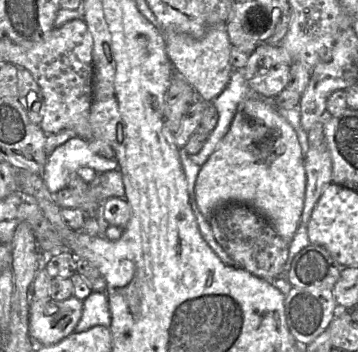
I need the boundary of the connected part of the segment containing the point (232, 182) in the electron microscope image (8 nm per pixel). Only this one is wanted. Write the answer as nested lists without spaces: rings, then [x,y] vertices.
[[[249,98],[239,104],[228,132],[201,166],[195,195],[201,213],[208,219],[221,206],[243,204],[265,217],[290,244],[300,225],[306,173],[297,133],[277,108],[261,98]]]

